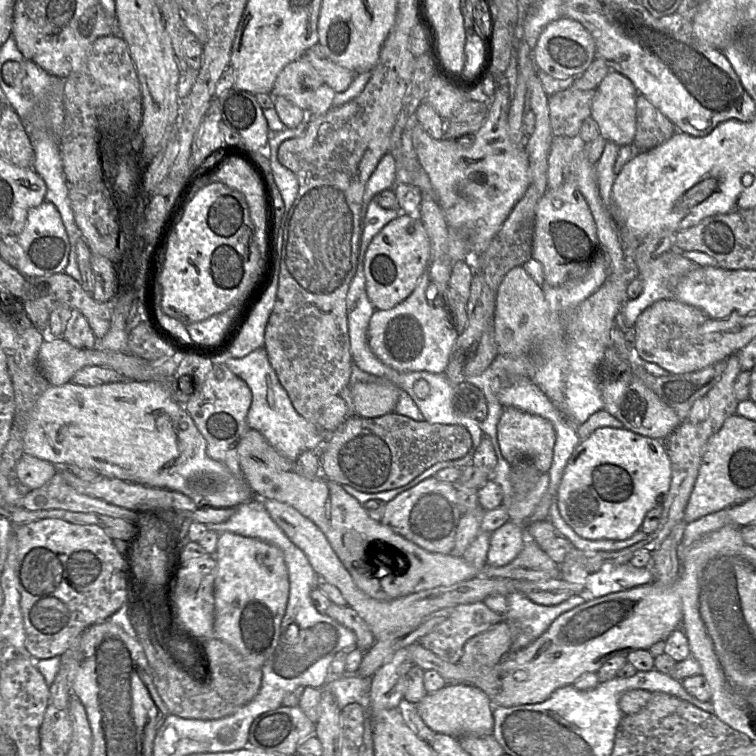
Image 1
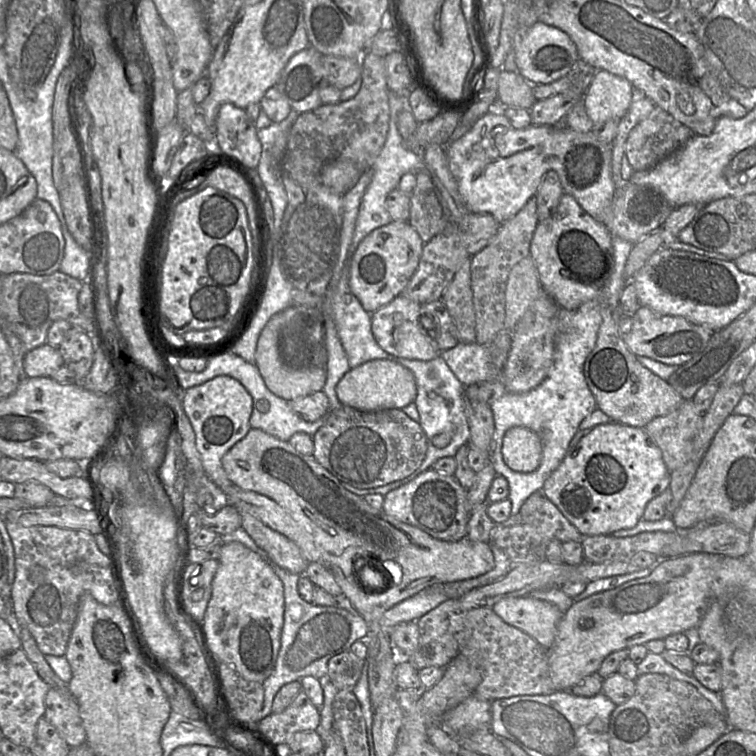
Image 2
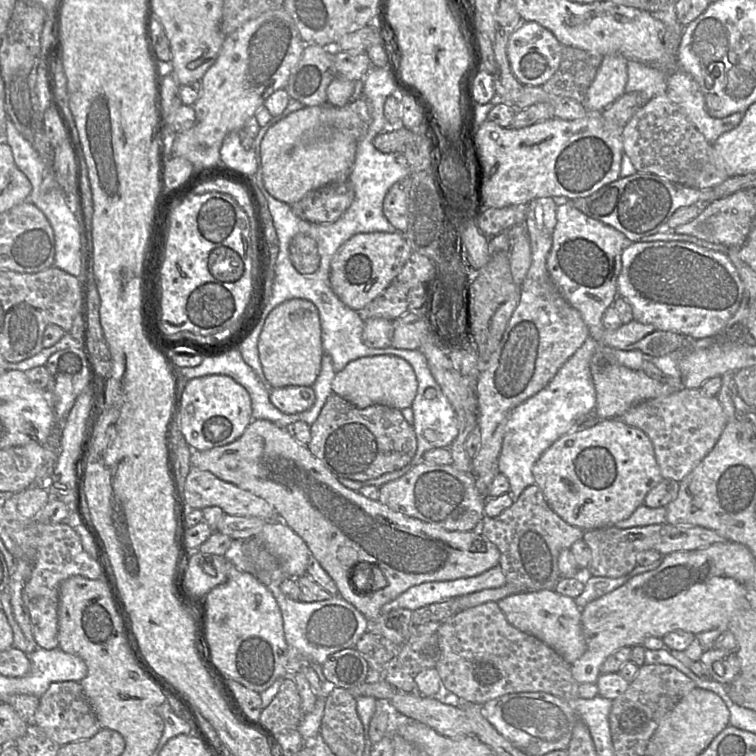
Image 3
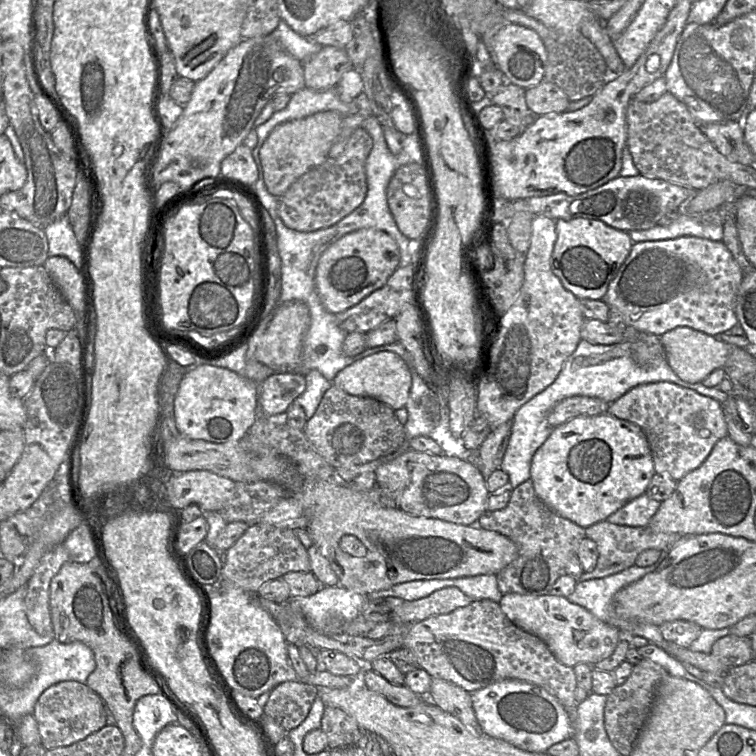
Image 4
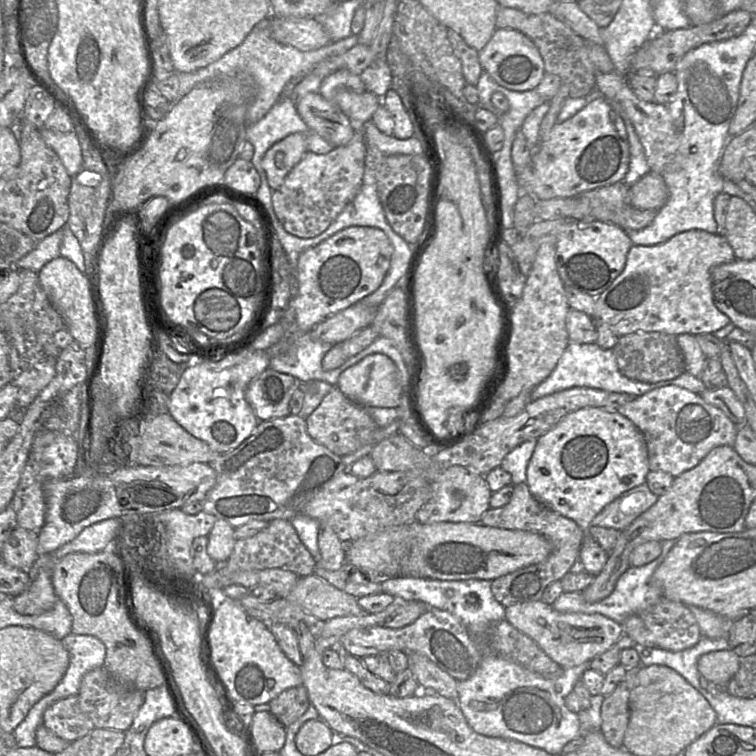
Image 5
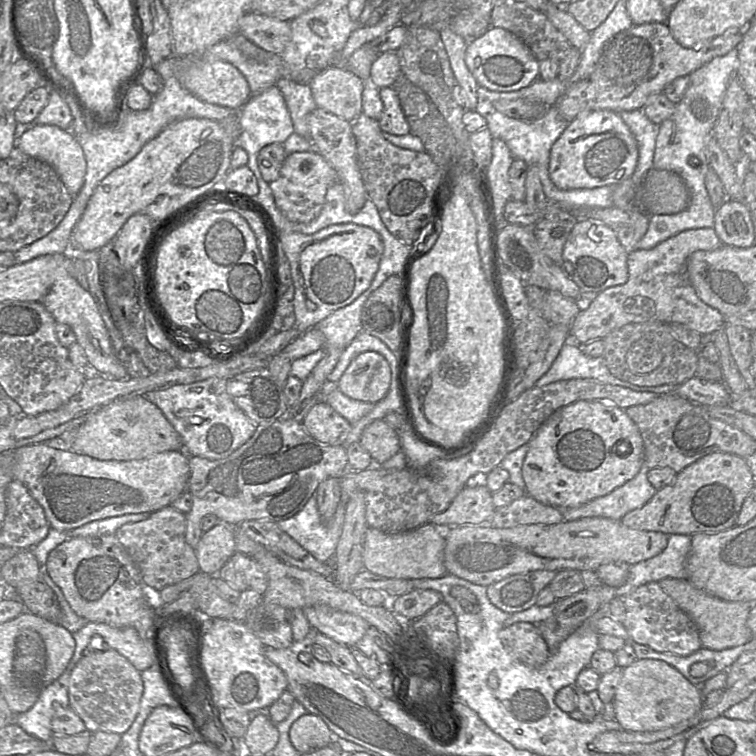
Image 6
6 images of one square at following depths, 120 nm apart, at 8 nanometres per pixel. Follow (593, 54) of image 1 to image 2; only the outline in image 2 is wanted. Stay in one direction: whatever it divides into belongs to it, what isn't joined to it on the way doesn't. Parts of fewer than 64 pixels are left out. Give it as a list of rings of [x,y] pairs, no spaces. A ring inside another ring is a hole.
[[[536,22],[526,32],[520,36],[520,27],[518,28],[518,35],[515,37],[515,45],[513,47],[515,52],[516,64],[519,73],[531,85],[549,84],[567,75],[575,63],[580,59],[576,45],[571,40],[569,35],[557,27]]]

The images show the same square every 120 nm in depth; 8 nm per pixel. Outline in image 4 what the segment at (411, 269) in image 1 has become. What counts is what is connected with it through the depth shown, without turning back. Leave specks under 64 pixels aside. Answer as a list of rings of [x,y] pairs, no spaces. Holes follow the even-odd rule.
[[[362,228],[345,234],[322,253],[316,267],[315,284],[323,306],[338,314],[358,304],[387,282],[399,262],[398,244],[386,232]]]

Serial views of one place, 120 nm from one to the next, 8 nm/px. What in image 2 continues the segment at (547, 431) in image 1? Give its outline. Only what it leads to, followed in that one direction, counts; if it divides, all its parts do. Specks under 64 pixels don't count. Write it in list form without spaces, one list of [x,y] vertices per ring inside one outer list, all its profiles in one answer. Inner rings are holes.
[[[518,426],[508,429],[503,437],[501,453],[509,468],[521,473],[535,471],[542,458],[542,443],[537,433]]]

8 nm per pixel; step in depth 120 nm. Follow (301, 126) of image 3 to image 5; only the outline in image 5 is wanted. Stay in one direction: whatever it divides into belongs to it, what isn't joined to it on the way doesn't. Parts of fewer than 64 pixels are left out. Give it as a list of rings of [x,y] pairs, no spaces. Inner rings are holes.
[[[306,133],[290,134],[265,152],[261,164],[272,190],[282,185],[287,174],[301,161],[306,152]]]

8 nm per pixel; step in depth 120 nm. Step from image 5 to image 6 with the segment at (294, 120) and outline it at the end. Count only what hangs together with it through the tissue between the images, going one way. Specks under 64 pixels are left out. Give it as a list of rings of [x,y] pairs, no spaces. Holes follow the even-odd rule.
[[[271,86],[257,95],[252,95],[249,101],[239,110],[241,134],[236,140],[236,146],[243,148],[248,154],[248,168],[254,175],[262,175],[257,163],[260,150],[272,143],[282,143],[294,133],[291,116],[283,94],[277,86]]]

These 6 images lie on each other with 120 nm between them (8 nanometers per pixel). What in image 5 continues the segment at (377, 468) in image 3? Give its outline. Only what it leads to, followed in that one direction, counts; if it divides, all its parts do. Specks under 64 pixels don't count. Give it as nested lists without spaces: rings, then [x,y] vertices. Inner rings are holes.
[[[334,386],[322,399],[319,406],[305,419],[305,422],[309,436],[340,457],[351,454],[368,444],[379,427],[364,406],[348,399],[337,386]]]

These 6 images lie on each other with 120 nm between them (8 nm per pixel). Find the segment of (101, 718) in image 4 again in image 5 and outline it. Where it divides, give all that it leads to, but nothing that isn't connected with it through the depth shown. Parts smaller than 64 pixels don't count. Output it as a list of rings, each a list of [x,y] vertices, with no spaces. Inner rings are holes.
[[[77,695],[51,704],[43,714],[43,724],[68,742],[74,742],[95,729],[91,719],[82,711]]]

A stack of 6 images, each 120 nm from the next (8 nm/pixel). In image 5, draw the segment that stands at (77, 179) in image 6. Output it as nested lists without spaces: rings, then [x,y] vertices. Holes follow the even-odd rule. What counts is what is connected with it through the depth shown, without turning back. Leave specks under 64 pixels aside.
[[[45,127],[40,133],[47,146],[58,155],[68,175],[74,177],[82,165],[82,150],[76,133],[60,133]]]

